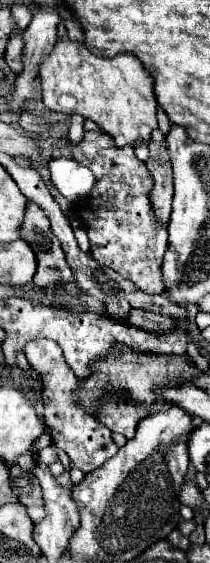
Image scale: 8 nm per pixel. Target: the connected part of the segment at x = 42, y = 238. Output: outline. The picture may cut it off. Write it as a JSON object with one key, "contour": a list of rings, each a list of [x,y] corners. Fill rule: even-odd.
{"contour":[[[29,201],[25,213],[25,223],[21,229],[21,239],[25,239],[37,255],[37,273],[33,277],[35,287],[45,289],[53,283],[71,283],[73,273],[69,273],[67,261],[59,239],[51,233],[49,217],[41,207]]]}

